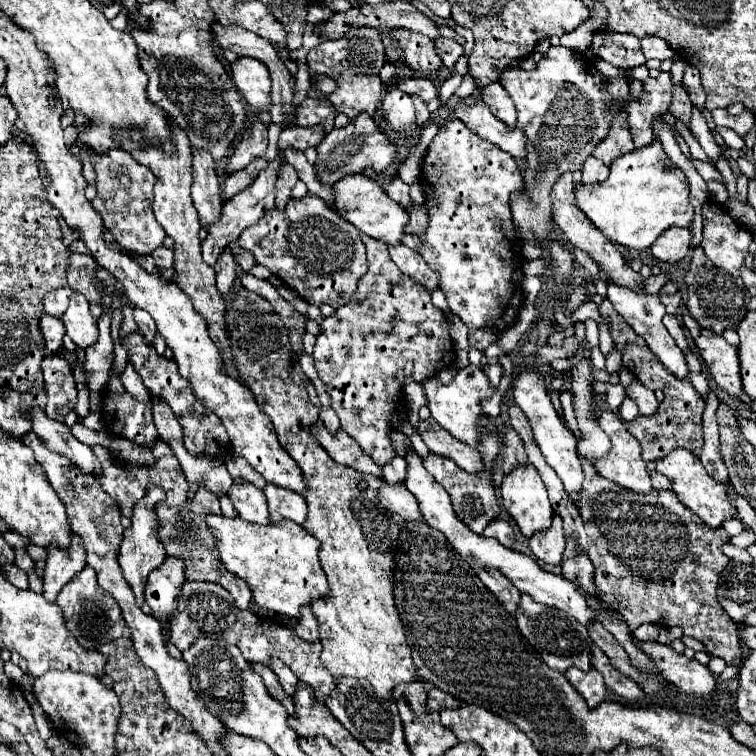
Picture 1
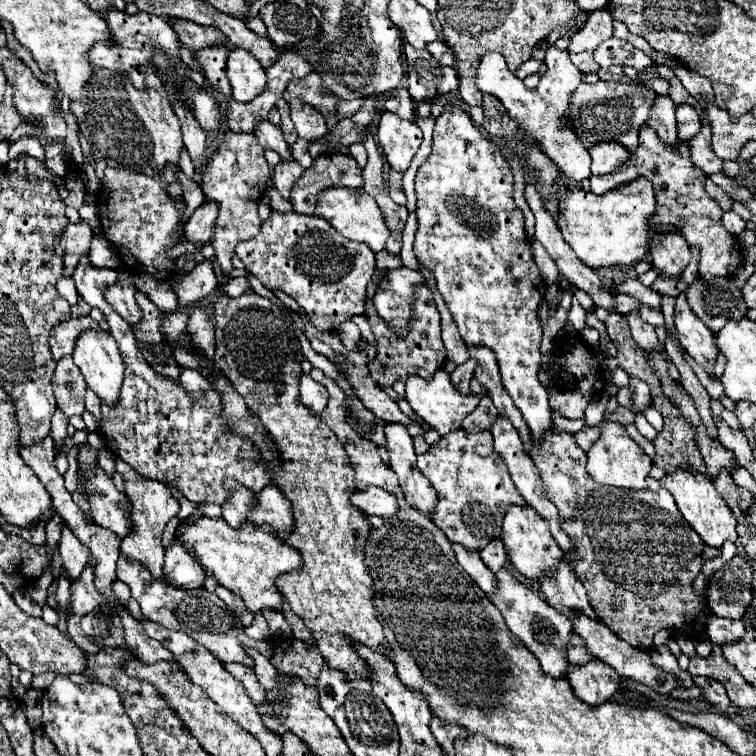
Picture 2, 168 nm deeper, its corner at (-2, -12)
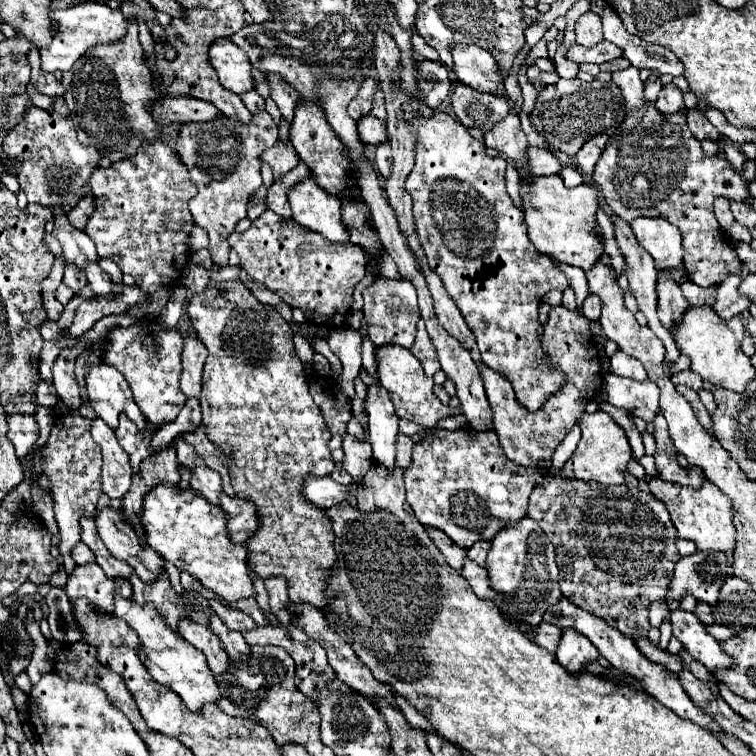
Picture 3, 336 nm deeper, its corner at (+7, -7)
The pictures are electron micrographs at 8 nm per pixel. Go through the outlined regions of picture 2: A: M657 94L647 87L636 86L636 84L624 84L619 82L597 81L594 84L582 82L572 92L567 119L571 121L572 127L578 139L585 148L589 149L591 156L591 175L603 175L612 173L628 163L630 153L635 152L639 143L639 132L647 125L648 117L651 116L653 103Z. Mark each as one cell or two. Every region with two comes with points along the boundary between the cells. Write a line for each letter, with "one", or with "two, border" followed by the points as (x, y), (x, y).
A: two, border (588, 148), (597, 141), (612, 140), (618, 141), (631, 152)

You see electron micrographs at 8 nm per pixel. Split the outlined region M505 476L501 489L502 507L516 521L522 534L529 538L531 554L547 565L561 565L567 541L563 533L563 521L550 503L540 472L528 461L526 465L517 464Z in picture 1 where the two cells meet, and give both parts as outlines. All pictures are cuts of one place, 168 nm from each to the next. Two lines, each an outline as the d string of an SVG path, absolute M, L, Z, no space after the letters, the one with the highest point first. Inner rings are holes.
M528 461L526 465L517 464L505 476L501 489L502 507L516 521L515 523L522 534L529 538L536 532L548 529L555 511L550 503L546 485L544 485L540 472Z
M558 513L552 515L552 523L548 529L534 533L529 540L529 548L535 559L547 565L561 565L567 539Z

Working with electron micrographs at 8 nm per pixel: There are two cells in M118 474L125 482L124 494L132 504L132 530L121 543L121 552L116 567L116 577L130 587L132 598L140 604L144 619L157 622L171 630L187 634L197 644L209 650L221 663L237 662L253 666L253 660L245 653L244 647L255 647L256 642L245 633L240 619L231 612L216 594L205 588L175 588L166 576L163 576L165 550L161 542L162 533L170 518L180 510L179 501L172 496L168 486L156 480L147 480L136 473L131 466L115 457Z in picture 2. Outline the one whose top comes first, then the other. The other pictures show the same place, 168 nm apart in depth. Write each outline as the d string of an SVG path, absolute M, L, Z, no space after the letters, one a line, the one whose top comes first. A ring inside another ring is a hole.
M115 457L115 461L115 472L118 472L124 478L126 485L124 494L132 504L131 521L133 526L129 536L122 539L121 552L125 554L127 559L136 560L137 563L146 567L152 574L153 579L160 579L163 575L165 559L165 550L161 542L162 533L170 518L178 514L180 510L179 501L172 496L168 486L163 482L143 478L119 457Z
M120 552L116 567L116 577L130 587L132 598L140 604L144 619L157 622L171 630L179 630L187 634L197 644L209 650L221 663L237 662L253 666L253 660L245 653L244 647L255 647L256 642L245 633L240 619L231 612L216 594L205 588L181 589L175 588L166 576L153 579L150 571L136 560L127 559Z

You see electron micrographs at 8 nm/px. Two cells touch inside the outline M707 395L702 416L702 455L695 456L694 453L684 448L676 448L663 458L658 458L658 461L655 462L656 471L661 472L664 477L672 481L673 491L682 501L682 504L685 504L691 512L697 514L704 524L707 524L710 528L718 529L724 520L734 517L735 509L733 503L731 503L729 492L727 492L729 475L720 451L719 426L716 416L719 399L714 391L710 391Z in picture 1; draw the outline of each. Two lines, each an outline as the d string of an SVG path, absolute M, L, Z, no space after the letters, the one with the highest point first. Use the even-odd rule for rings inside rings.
M710 391L707 395L702 416L703 451L699 458L710 476L728 486L729 475L720 451L719 426L716 416L719 399L714 391Z
M676 448L655 462L656 471L661 472L664 477L672 481L673 491L682 504L697 514L704 524L718 529L724 520L734 517L735 509L731 503L729 492L727 492L728 486L708 474L699 456L695 456L694 453L684 448Z

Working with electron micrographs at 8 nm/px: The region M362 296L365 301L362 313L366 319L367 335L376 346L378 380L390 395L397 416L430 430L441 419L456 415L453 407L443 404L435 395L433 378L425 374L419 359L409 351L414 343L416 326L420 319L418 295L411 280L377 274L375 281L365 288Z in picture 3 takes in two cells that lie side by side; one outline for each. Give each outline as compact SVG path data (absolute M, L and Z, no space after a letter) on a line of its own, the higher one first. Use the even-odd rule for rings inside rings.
M377 274L372 285L362 293L365 305L362 313L366 319L366 331L369 339L376 347L400 345L410 349L416 336L416 326L420 319L418 295L414 284L405 277L389 278Z
M400 345L376 347L375 360L377 361L379 383L390 395L399 418L412 421L426 427L426 430L430 430L441 419L456 415L453 407L443 404L439 397L435 395L433 378L425 374L419 359L409 349L400 347Z

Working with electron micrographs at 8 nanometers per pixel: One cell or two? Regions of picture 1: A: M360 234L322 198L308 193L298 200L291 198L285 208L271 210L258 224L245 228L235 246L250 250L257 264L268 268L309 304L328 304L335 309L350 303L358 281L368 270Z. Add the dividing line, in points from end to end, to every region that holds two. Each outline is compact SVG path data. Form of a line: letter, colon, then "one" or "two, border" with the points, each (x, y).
A: one

